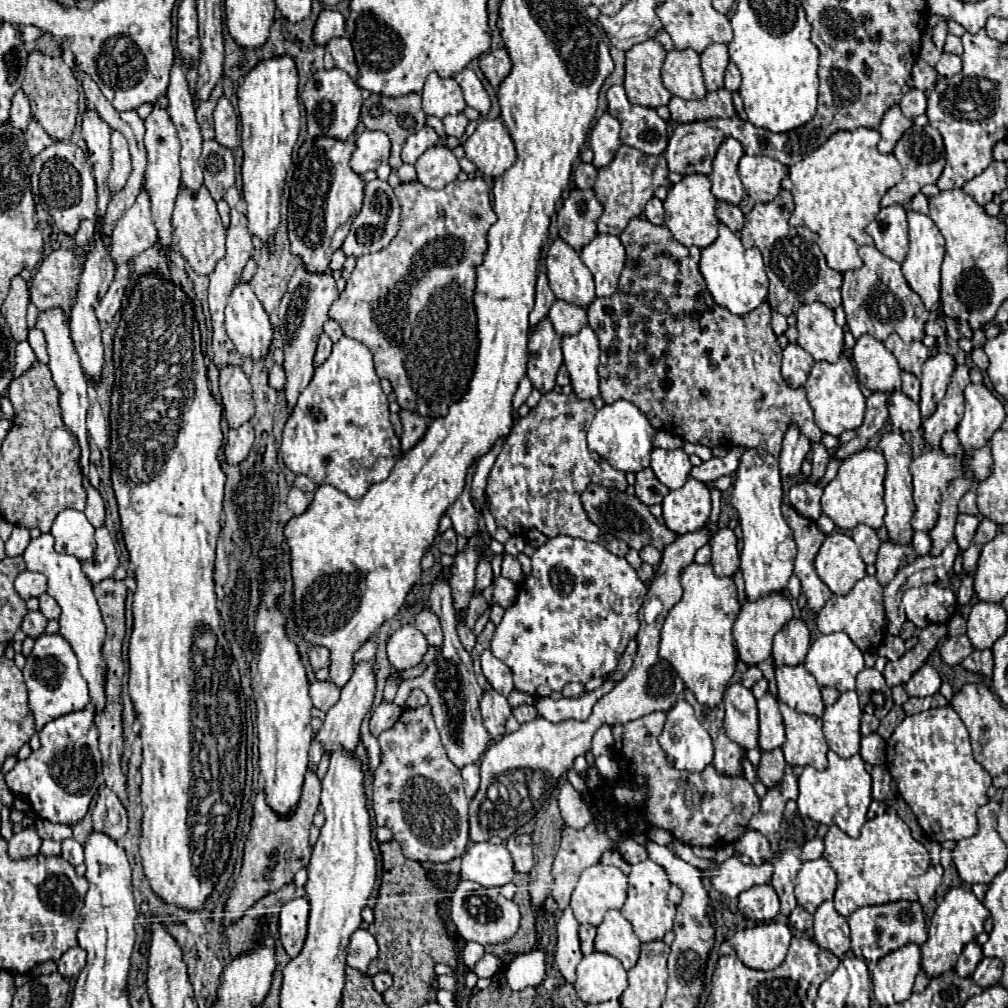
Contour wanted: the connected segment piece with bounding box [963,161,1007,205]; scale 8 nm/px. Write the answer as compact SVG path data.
M993 161L991 167L987 167L981 175L967 181L963 189L969 195L973 195L979 205L985 205L1005 189L1005 177L1007 177L1007 165Z

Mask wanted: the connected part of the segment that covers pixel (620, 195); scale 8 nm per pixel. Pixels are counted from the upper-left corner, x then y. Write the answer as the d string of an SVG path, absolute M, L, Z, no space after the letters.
M621 145L619 151L615 153L613 161L605 167L599 169L597 181L595 181L595 193L597 199L603 203L605 213L601 215L597 223L599 233L611 233L611 235L621 235L621 231L627 227L627 221L633 217L639 217L647 205L647 201L653 197L657 187L671 187L673 183L669 181L669 169L667 161L663 155L643 155L641 151Z

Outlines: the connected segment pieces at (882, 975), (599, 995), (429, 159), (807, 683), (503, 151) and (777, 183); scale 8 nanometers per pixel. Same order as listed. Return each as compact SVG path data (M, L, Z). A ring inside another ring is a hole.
M907 943L907 947L899 947L899 951L879 959L877 969L879 971L873 973L877 1003L907 1001L911 997L915 977L921 971L921 947Z
M593 951L591 955L583 955L577 965L575 989L585 1003L619 999L627 989L627 971L613 955Z
M445 145L427 149L415 163L417 179L429 189L443 189L461 173L457 157Z
M803 665L775 667L775 683L779 701L787 703L799 713L809 713L817 717L823 715L825 705L821 701L819 685Z
M501 119L481 121L463 147L465 157L493 179L501 177L515 161L515 145Z
M743 155L739 161L739 177L747 195L757 203L775 199L781 189L781 179L787 175L787 167L777 159L763 155Z

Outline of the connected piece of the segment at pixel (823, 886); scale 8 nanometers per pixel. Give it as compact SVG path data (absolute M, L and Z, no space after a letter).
M827 859L805 861L795 879L797 903L813 913L823 901L833 899L837 889L837 877Z

